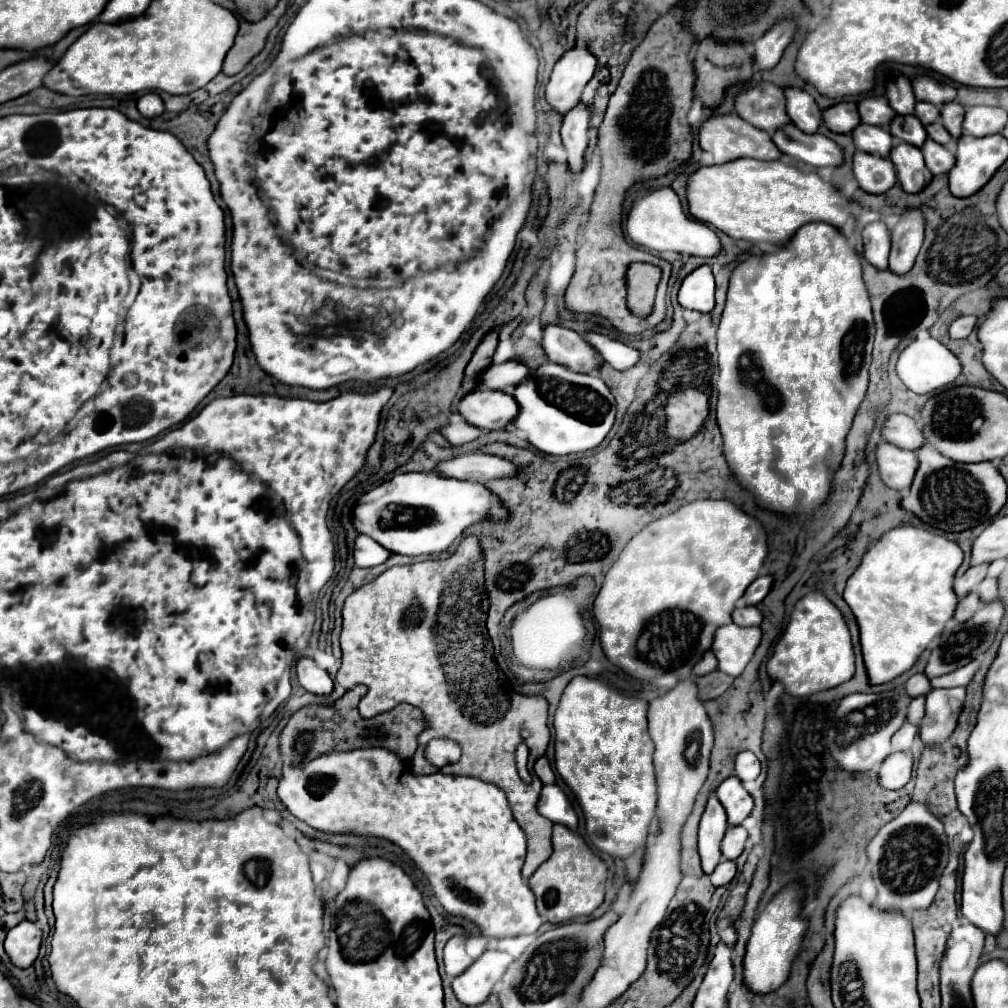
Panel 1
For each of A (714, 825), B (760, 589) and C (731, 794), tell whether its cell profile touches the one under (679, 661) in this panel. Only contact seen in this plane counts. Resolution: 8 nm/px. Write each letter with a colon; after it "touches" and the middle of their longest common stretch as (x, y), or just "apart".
A: apart
B: touches (748, 586)
C: apart

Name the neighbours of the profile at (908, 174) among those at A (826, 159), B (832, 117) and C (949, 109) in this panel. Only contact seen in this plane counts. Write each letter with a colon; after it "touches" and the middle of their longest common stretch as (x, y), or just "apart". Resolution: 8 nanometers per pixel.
A: apart
B: apart
C: apart

